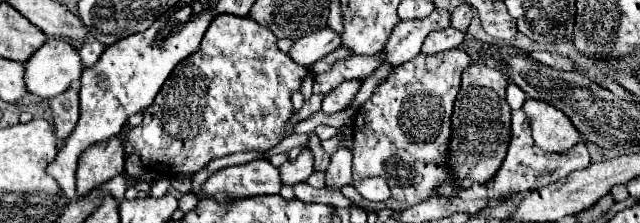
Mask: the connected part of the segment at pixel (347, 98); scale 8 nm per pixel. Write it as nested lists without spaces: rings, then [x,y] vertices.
[[[347,80],[347,82],[339,84],[329,96],[325,96],[323,112],[333,114],[333,112],[339,112],[339,110],[347,108],[349,102],[355,98],[359,86],[361,86],[361,80]]]

